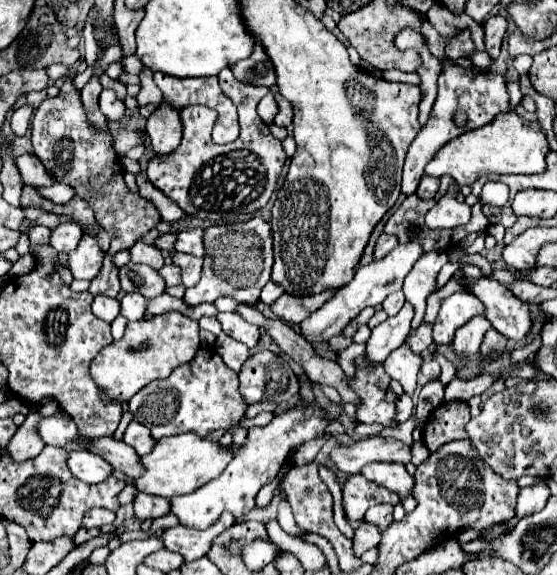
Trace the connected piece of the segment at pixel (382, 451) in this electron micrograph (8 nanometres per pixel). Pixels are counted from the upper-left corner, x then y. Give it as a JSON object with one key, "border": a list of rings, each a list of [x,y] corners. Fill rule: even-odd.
{"border":[[[367,437],[359,439],[351,447],[335,447],[331,451],[331,465],[347,475],[361,473],[363,465],[375,461],[387,461],[387,463],[395,461],[405,465],[411,461],[411,447],[393,437],[389,439]]]}

